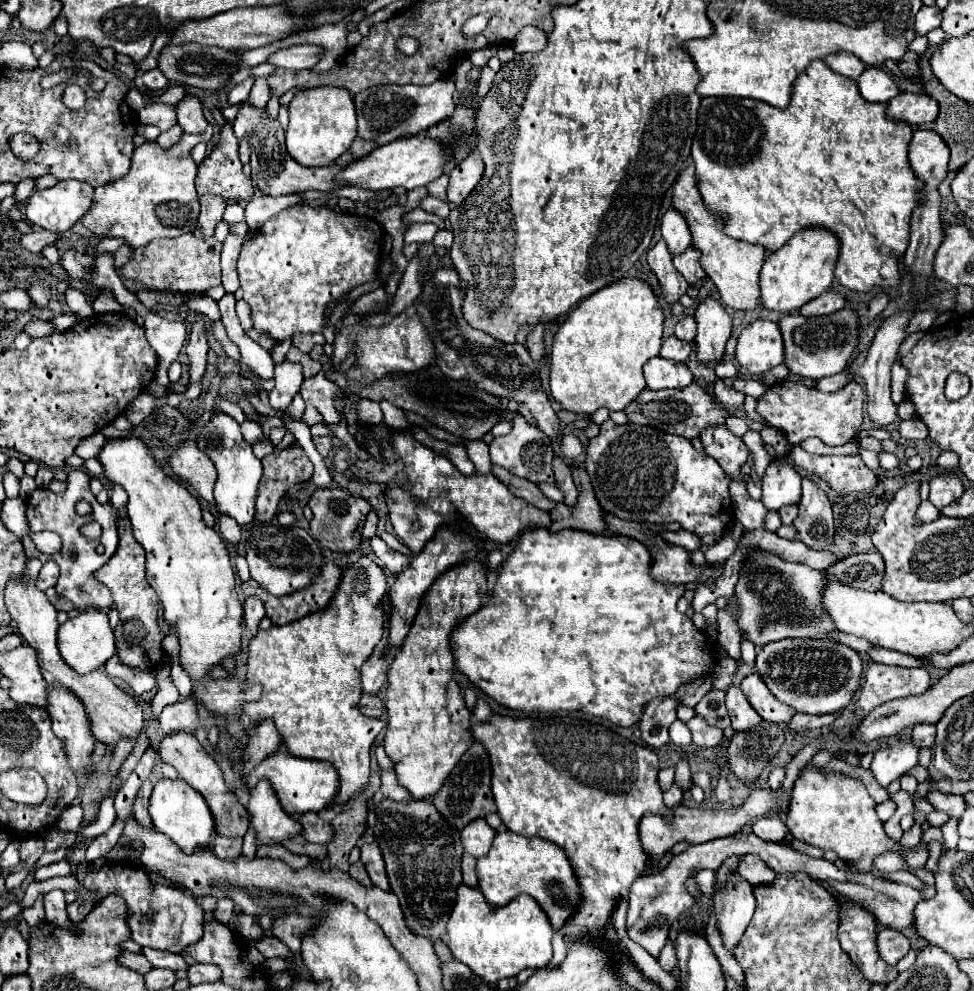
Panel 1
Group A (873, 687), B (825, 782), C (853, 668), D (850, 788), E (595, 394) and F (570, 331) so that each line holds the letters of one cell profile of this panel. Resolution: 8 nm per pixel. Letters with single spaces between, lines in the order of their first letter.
A
B D
C
E F

